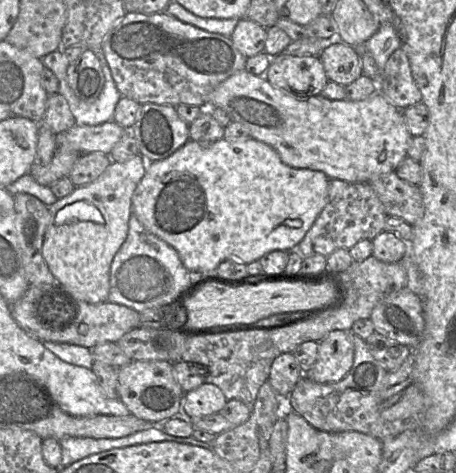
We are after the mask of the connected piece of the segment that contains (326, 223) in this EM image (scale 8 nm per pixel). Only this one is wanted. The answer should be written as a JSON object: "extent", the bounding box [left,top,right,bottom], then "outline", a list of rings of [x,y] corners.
{"extent":[297,179,387,258],"outline":[[[331,179],[327,203],[297,246],[302,258],[316,254],[328,257],[336,249],[350,249],[360,240],[373,240],[384,230],[387,219],[384,206],[369,183]]]}

